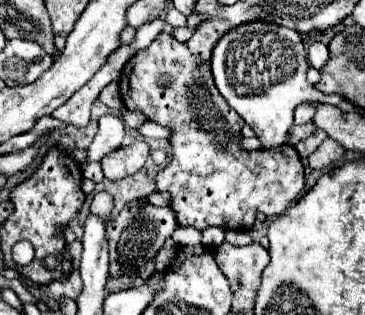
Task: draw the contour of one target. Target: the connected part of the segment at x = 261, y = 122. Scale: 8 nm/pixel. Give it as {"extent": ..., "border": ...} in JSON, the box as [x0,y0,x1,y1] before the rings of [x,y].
{"extent":[210,22,344,148],"border":[[[248,22],[226,32],[212,50],[210,68],[216,88],[256,132],[262,148],[278,148],[286,142],[292,114],[298,104],[320,102],[338,106],[344,100],[339,94],[322,94],[310,86],[306,78],[308,60],[302,36],[296,30],[270,22]]]}

